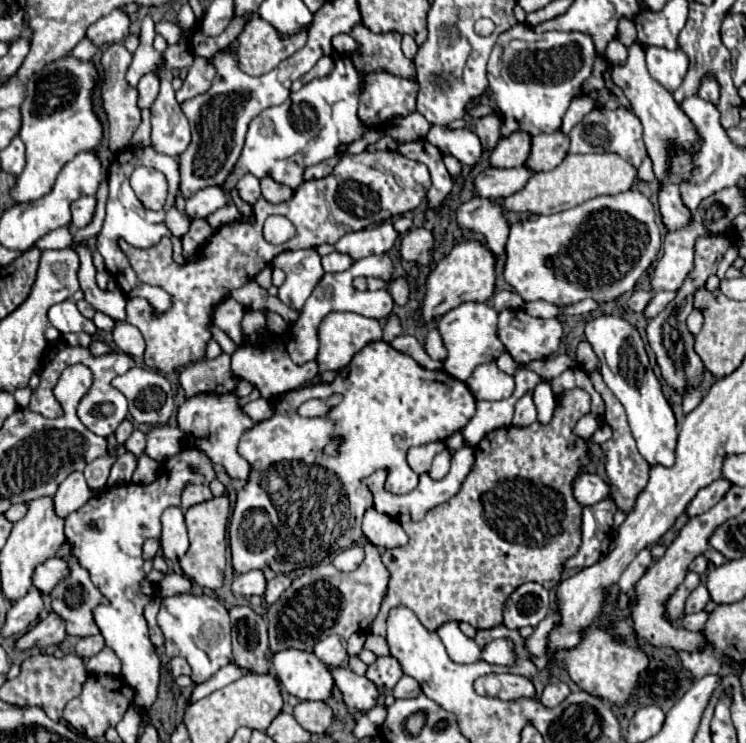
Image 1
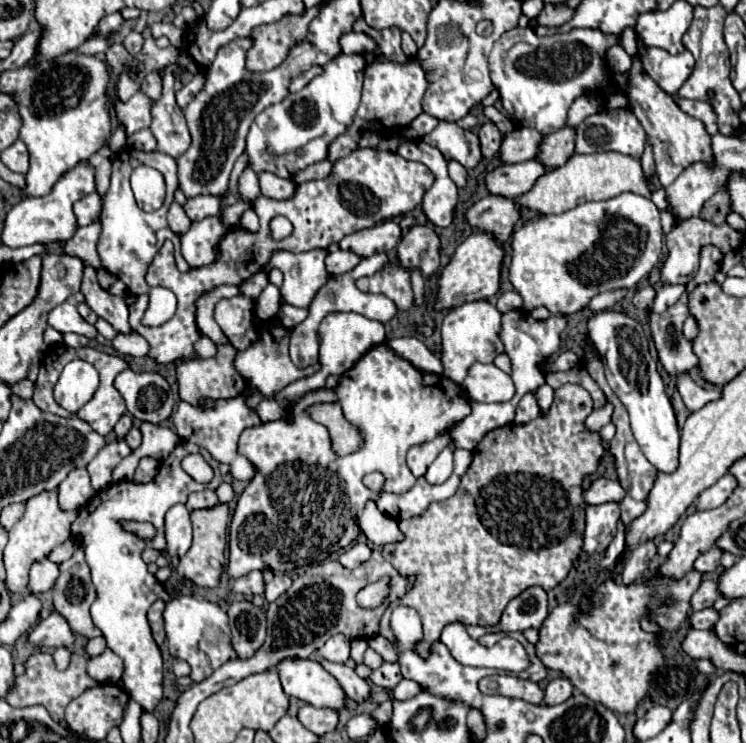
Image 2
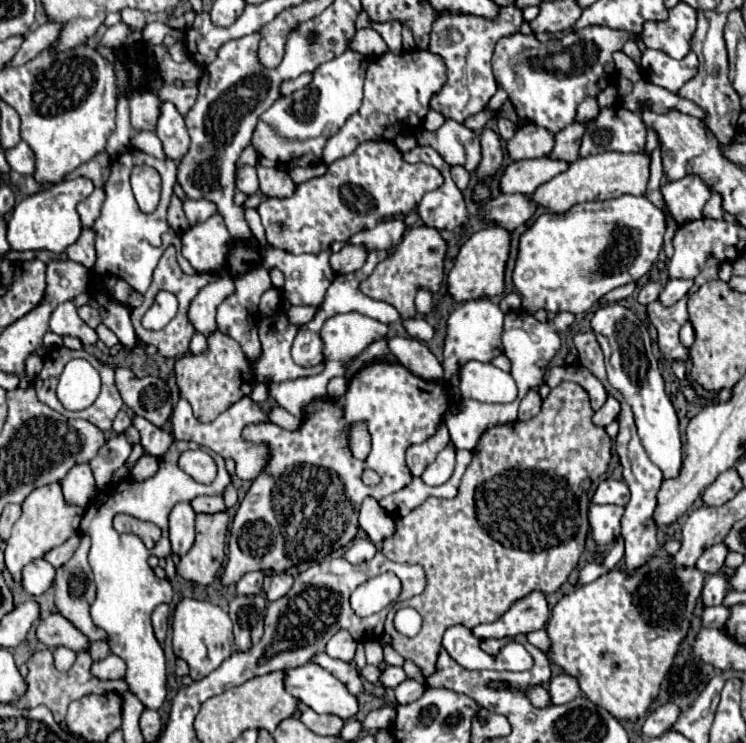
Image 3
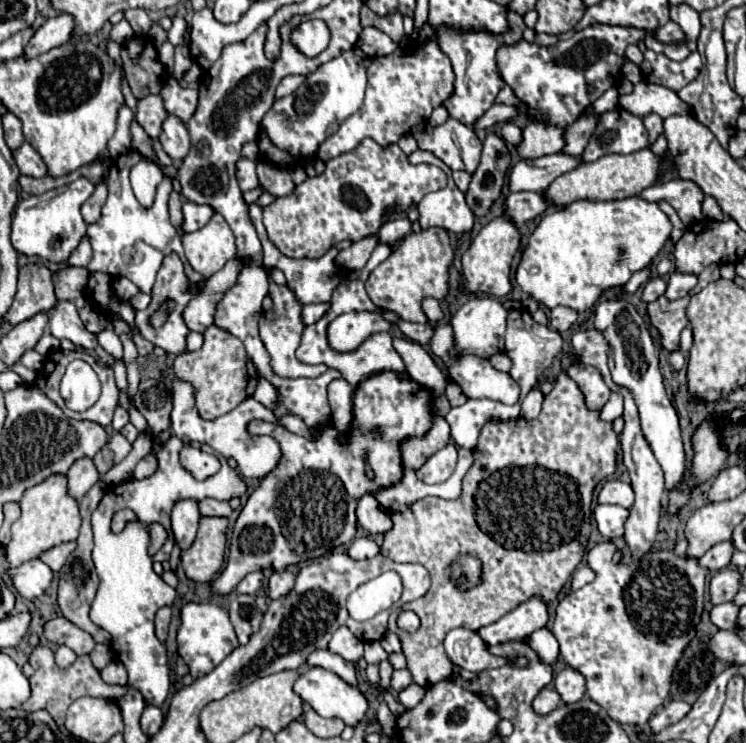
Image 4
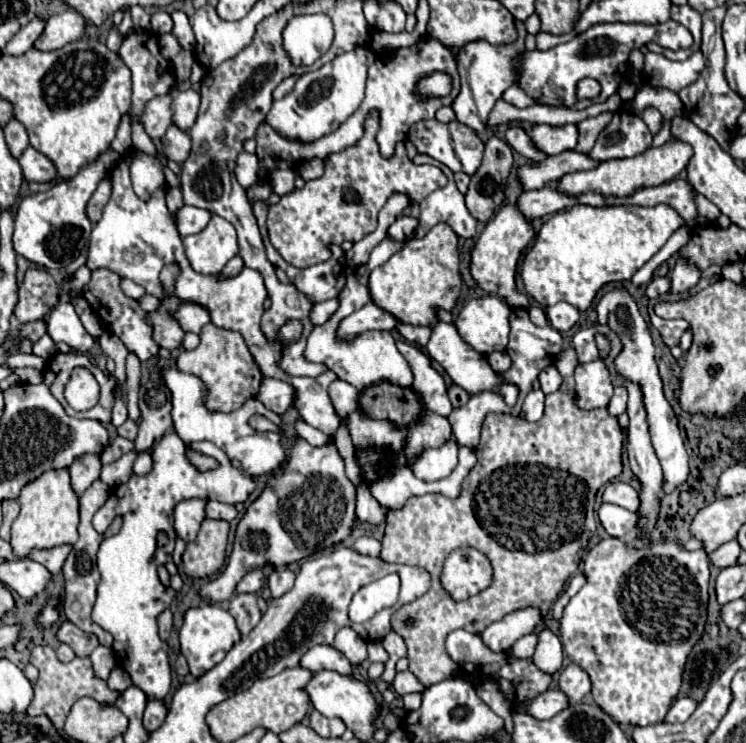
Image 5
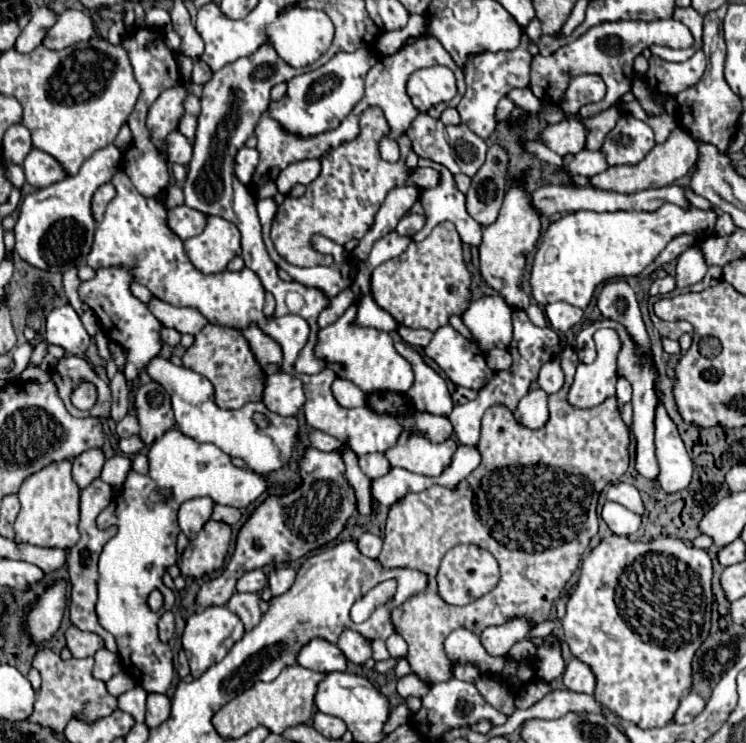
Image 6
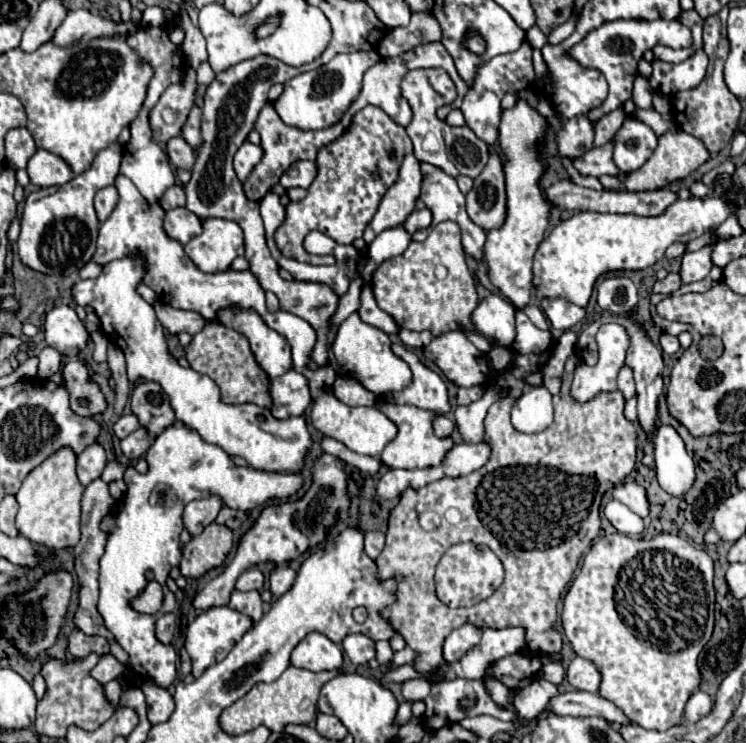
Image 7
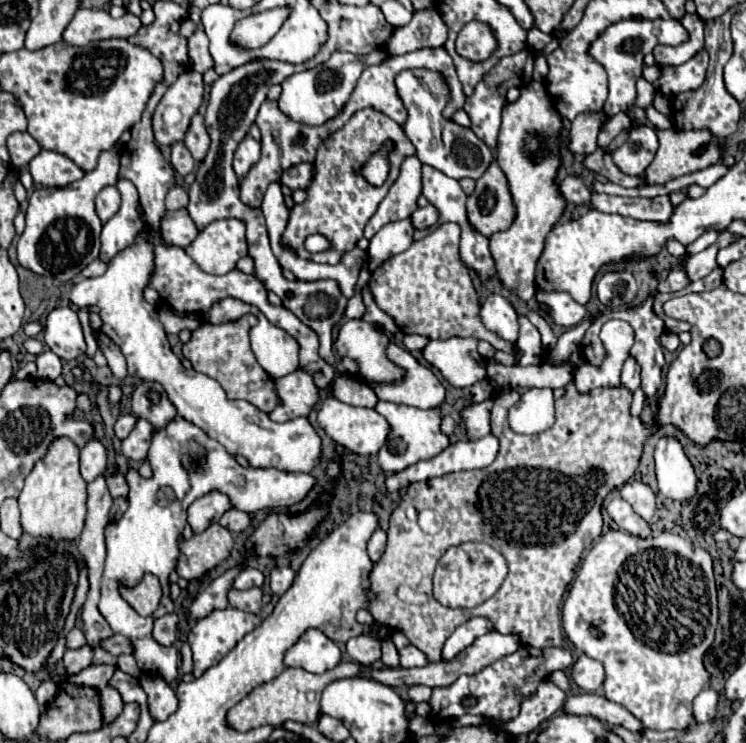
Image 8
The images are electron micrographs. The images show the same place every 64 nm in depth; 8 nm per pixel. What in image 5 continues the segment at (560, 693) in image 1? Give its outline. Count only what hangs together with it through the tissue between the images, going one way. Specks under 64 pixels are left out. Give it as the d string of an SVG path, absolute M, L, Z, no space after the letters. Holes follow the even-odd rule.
M568 664L560 672L560 690L570 698L570 702L580 702L584 696L590 694L592 682L588 680L588 674L578 664Z

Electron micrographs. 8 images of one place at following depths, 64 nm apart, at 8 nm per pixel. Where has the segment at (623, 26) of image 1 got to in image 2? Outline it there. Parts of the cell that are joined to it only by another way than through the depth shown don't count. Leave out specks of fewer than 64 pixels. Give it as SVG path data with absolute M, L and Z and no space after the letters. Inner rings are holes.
M626 28L622 32L622 48L630 54L630 56L636 56L638 54L638 44L636 44L636 32L632 28Z

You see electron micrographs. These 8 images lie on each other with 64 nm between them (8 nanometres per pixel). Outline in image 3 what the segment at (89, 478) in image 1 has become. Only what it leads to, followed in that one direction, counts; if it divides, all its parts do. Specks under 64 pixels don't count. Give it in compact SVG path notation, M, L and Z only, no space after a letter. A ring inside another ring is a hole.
M116 434L112 436L96 454L96 458L90 460L94 478L96 478L96 486L102 490L112 482L112 474L116 468L120 468L126 458L130 456L132 446L128 444L124 434Z

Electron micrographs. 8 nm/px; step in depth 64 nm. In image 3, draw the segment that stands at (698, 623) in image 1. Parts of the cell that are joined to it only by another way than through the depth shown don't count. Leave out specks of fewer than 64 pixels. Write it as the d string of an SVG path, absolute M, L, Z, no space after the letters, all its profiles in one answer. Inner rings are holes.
M720 604L720 606L712 606L712 608L706 608L704 610L704 616L702 616L702 626L706 628L724 628L724 624L728 622L728 616L730 616L730 608Z

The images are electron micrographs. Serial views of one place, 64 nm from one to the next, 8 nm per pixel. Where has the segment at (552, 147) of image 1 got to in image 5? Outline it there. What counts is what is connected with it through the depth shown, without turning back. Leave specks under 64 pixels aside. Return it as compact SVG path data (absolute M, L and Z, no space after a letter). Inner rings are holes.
M602 112L596 118L586 118L578 124L580 130L580 140L576 146L576 152L588 154L592 150L592 144L596 144L596 136L600 136L600 132L608 126L608 120L612 120L614 112Z

